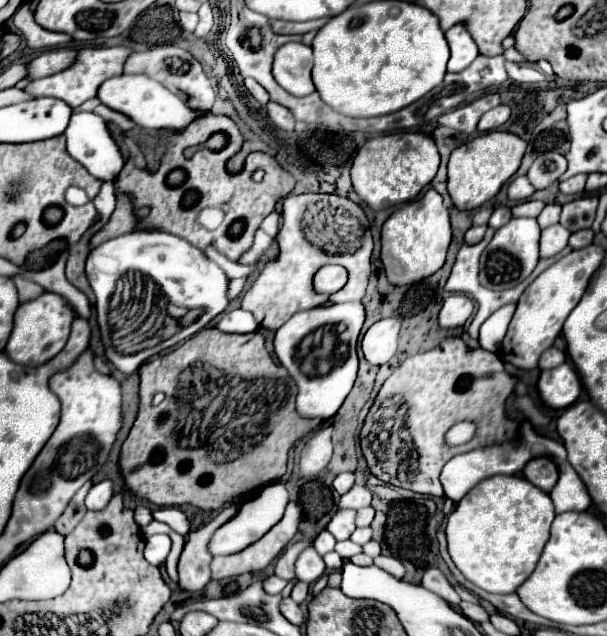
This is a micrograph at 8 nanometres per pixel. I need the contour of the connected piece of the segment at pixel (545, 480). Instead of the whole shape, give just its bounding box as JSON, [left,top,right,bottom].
[523,458,557,492]

